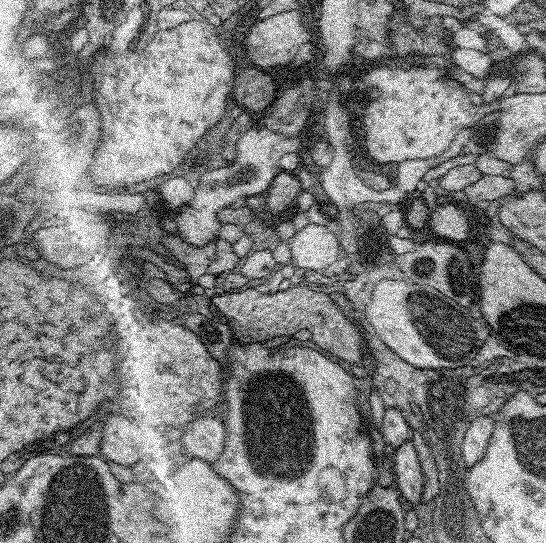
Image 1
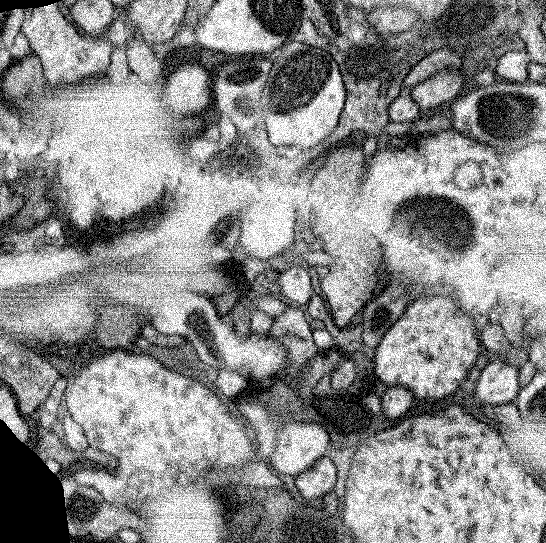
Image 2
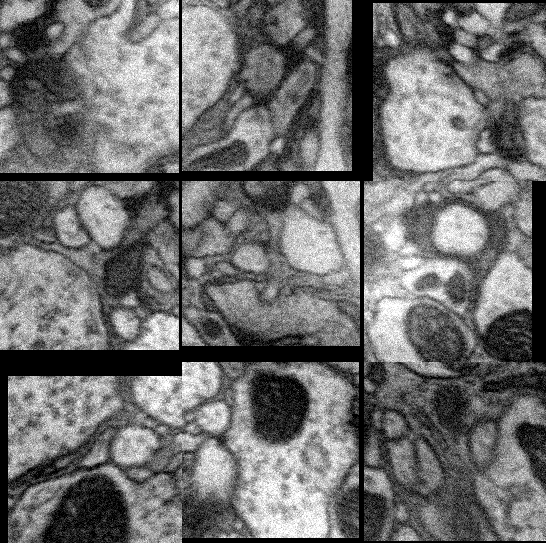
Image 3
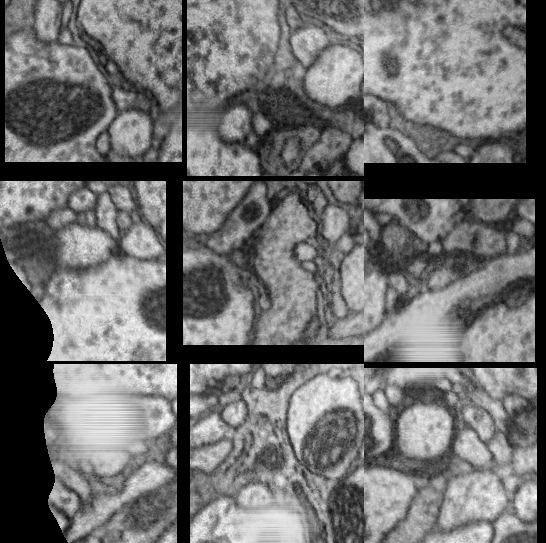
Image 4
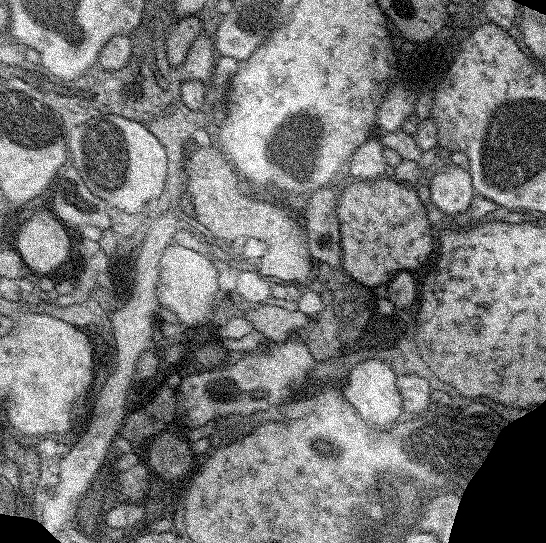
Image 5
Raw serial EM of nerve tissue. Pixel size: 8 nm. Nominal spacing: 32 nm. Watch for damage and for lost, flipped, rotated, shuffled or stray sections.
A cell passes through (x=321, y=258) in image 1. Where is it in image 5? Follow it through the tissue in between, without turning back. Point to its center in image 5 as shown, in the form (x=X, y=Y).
(x=187, y=285)

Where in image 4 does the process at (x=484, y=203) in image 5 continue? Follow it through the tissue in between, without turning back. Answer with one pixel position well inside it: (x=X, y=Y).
(x=122, y=101)

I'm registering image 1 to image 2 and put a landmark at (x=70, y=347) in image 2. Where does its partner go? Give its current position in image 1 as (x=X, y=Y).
(x=245, y=37)

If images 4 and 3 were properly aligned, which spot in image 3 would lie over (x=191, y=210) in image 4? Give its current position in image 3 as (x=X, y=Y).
(x=198, y=384)

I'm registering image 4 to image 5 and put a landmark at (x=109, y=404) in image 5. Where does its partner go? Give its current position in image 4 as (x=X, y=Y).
(x=491, y=279)

